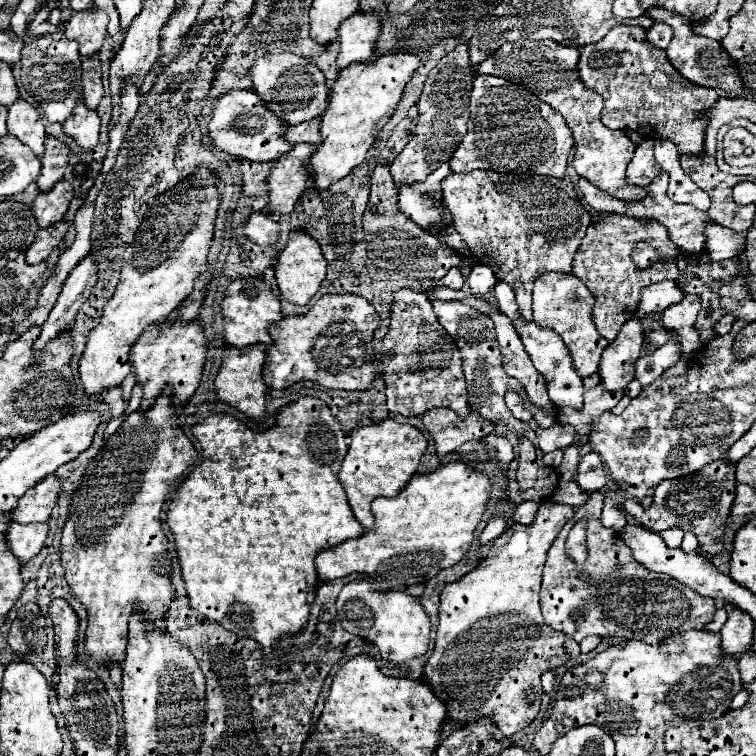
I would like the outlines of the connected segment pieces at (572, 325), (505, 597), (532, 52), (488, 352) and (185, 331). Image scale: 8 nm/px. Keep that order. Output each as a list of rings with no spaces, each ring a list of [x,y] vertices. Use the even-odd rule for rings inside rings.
[[[543,272],[535,280],[535,288],[533,288],[533,322],[541,324],[541,328],[555,330],[563,338],[565,346],[571,352],[573,366],[575,366],[575,370],[579,372],[581,378],[587,378],[587,376],[597,372],[601,350],[609,344],[597,332],[597,328],[593,324],[593,316],[591,316],[593,306],[595,306],[595,296],[589,294],[589,288],[577,276],[563,274],[563,272]]]
[[[543,502],[535,514],[535,520],[529,526],[511,524],[493,544],[487,558],[481,560],[473,572],[467,572],[457,582],[449,582],[441,590],[439,600],[439,626],[433,654],[427,658],[423,676],[429,680],[429,686],[437,698],[445,702],[447,718],[451,722],[473,724],[481,718],[491,718],[495,726],[511,736],[517,730],[525,728],[540,711],[541,674],[565,664],[571,656],[565,650],[563,642],[569,638],[563,632],[555,632],[545,626],[539,610],[539,588],[541,588],[541,570],[545,564],[545,554],[559,534],[561,526],[571,520],[573,508],[555,502]],[[529,696],[537,702],[529,704]]]
[[[519,40],[513,44],[507,42],[501,48],[497,48],[497,52],[493,52],[493,56],[487,56],[475,68],[475,72],[493,74],[493,76],[507,78],[515,84],[523,84],[529,92],[537,94],[541,100],[551,104],[557,112],[563,114],[563,118],[567,120],[567,126],[573,132],[575,172],[619,200],[641,200],[647,196],[647,188],[637,188],[633,184],[627,186],[627,180],[625,180],[625,170],[629,160],[633,158],[635,144],[623,130],[609,130],[601,122],[603,100],[597,92],[581,84],[577,76],[577,58],[579,58],[577,48],[561,46],[553,40],[541,40],[541,42]]]
[[[433,302],[433,312],[439,320],[439,324],[453,336],[453,340],[459,344],[461,356],[463,356],[463,372],[467,380],[467,394],[469,394],[469,406],[475,408],[475,412],[495,424],[495,434],[505,436],[513,446],[517,446],[519,436],[527,436],[531,442],[535,442],[535,432],[529,428],[529,424],[517,420],[505,406],[505,392],[511,388],[511,378],[505,374],[501,366],[501,354],[499,344],[495,338],[493,322],[479,314],[477,310],[463,306],[459,302]]]
[[[197,320],[187,324],[179,324],[179,322],[157,324],[147,332],[143,332],[143,336],[137,340],[137,344],[133,344],[129,354],[137,384],[143,386],[143,400],[141,400],[139,412],[147,412],[149,406],[155,404],[157,396],[167,386],[171,388],[173,408],[179,408],[181,404],[185,404],[199,388],[205,352],[207,352],[207,340]]]

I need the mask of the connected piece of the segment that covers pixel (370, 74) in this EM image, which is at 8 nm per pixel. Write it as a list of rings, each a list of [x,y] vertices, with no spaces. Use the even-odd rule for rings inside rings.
[[[397,52],[391,56],[379,56],[373,62],[351,64],[339,72],[327,100],[327,110],[321,114],[323,142],[305,166],[313,174],[313,188],[329,188],[365,160],[367,150],[375,142],[377,132],[383,128],[387,118],[393,114],[397,102],[401,100],[401,92],[417,66],[419,58],[415,54]]]

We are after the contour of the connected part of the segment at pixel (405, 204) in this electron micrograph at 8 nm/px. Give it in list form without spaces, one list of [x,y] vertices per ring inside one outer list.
[[[427,178],[425,182],[417,184],[401,184],[397,196],[399,212],[413,220],[419,228],[425,228],[429,234],[433,234],[439,242],[441,236],[437,236],[433,224],[441,220],[441,208],[437,208],[437,200],[443,202],[441,182],[443,178]]]

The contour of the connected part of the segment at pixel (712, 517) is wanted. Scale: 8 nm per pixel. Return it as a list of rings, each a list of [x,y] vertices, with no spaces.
[[[715,460],[713,464],[705,466],[701,472],[681,476],[681,480],[665,480],[655,488],[653,492],[653,506],[649,510],[643,510],[635,500],[625,500],[623,510],[637,518],[643,528],[661,532],[667,528],[689,528],[699,540],[703,554],[719,554],[723,550],[721,536],[723,528],[729,516],[729,508],[735,494],[735,466],[725,460]]]

